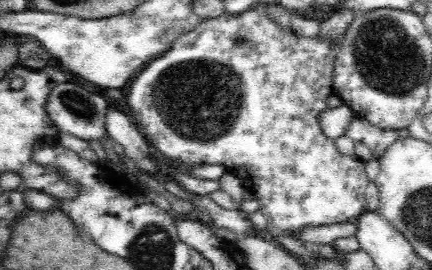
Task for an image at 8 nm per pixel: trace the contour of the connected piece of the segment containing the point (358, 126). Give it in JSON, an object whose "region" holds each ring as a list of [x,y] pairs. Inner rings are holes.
{"region":[[[353,118],[345,126],[343,136],[351,141],[361,142],[369,148],[370,155],[373,157],[383,155],[386,147],[399,138],[408,137],[408,129],[383,130],[371,125],[366,119]]]}

